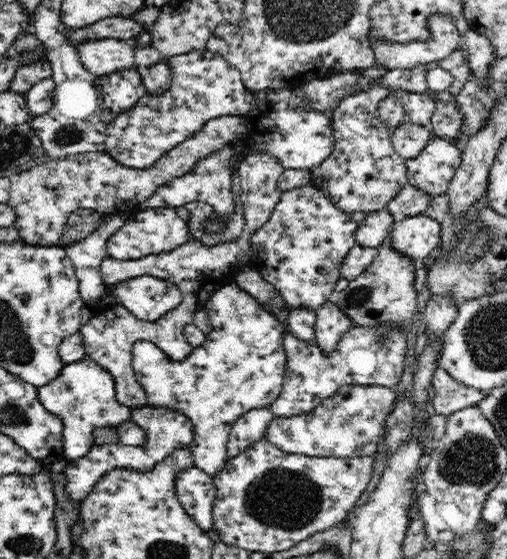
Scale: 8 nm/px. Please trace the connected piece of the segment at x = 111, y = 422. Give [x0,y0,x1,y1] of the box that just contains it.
[37,358,132,461]

